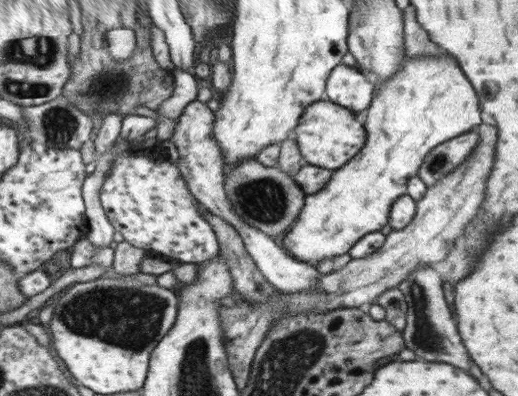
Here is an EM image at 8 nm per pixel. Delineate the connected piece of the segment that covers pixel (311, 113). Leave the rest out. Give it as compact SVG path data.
M327 99L315 101L303 110L302 117L294 128L292 138L297 142L305 163L335 170L341 168L357 152L361 151L366 141L366 130L363 123L359 123L357 113L345 109L343 106Z

